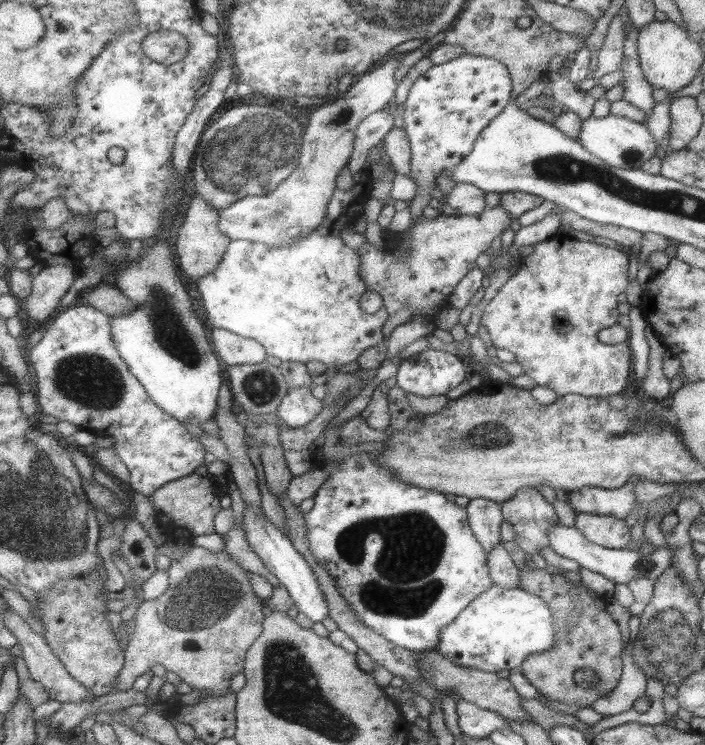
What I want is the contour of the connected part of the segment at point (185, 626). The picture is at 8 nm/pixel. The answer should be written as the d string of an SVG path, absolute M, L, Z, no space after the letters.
M193 546L186 555L172 563L169 571L172 579L170 590L168 590L163 597L154 600L144 600L141 607L138 609L137 627L127 645L127 666L124 667L123 672L121 672L118 687L112 692L124 692L134 689L134 684L136 684L136 680L138 680L140 676L144 676L146 672L154 670L156 664L161 664L165 665L168 671L178 674L186 685L189 685L191 688L196 688L194 692L191 692L189 689L179 692L172 698L170 704L196 704L202 699L206 700L206 698L200 697L199 690L212 692L212 695L208 697L225 695L228 691L232 691L232 680L234 680L234 676L239 675L240 672L245 672L249 652L255 645L255 642L264 634L267 624L267 617L266 614L264 614L265 606L263 599L256 594L255 586L252 586L252 580L250 580L251 570L244 568L243 564L240 564L234 557L226 552L226 549L222 552L214 552L214 550L208 550L208 548L204 548L204 546Z

